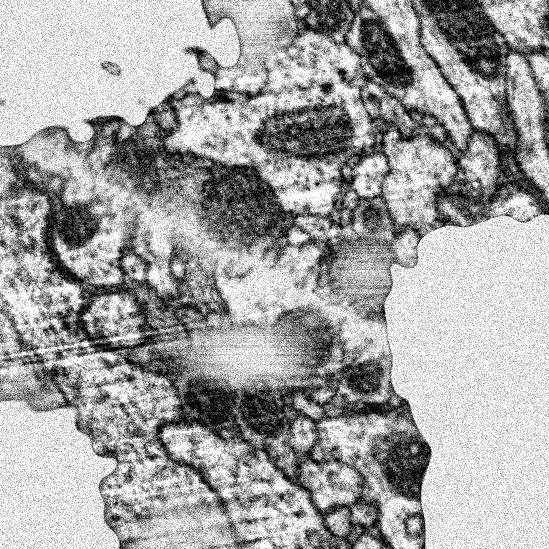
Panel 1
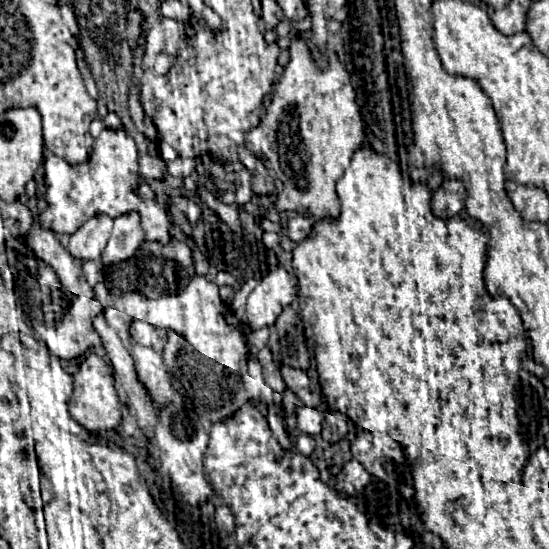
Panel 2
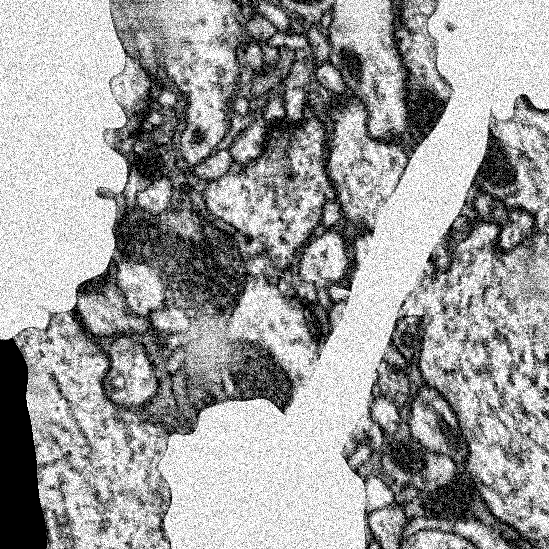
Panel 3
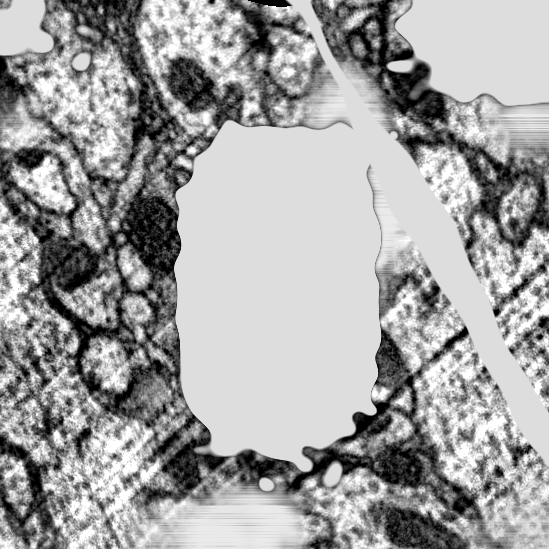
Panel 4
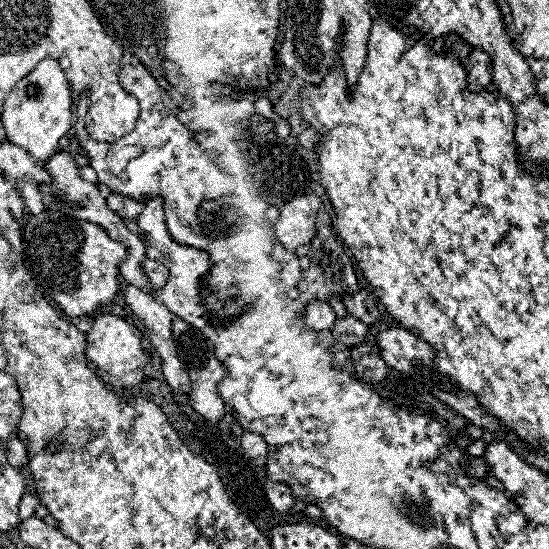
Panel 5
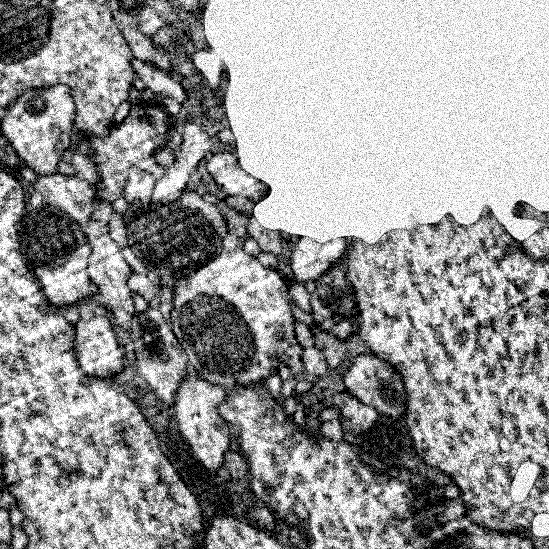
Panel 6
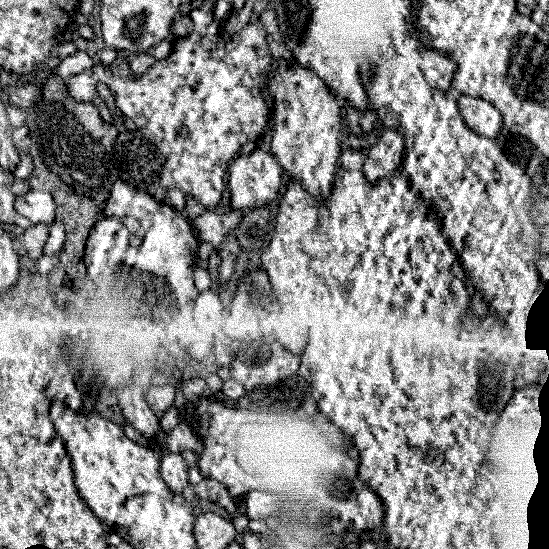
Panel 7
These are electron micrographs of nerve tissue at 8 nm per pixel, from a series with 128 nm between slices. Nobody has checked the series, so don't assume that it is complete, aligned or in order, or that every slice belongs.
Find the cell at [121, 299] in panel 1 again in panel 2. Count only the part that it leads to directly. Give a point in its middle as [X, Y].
[95, 402]

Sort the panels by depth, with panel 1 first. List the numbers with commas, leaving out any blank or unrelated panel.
1, 4, 7, 3, 6, 2, 5

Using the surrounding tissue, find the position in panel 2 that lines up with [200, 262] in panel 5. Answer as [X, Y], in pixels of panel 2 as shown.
[156, 317]

